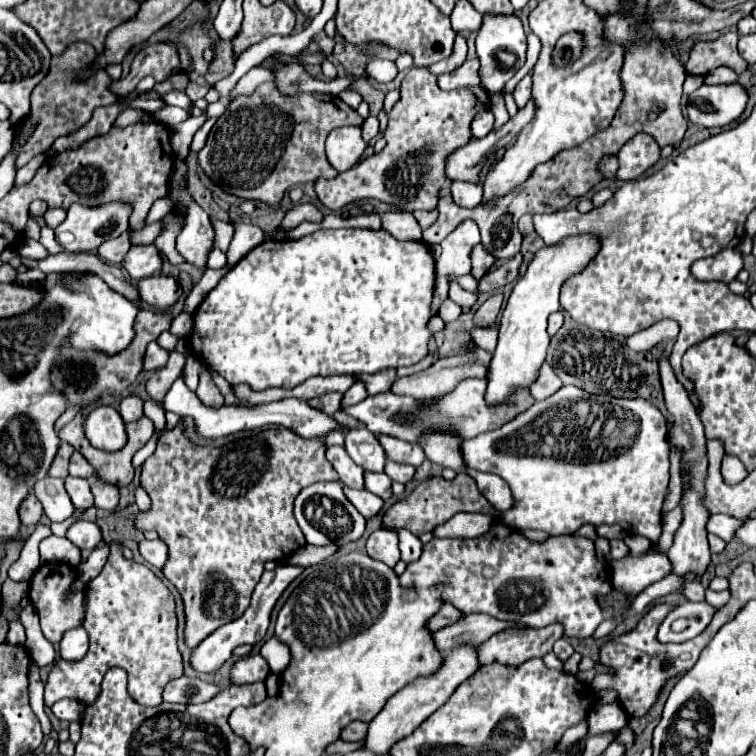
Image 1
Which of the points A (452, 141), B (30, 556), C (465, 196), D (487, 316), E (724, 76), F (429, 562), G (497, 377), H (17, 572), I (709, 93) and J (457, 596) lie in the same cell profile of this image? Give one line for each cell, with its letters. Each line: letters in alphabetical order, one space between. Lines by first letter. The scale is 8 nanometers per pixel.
A
B H
C
D
E
F J
G
I

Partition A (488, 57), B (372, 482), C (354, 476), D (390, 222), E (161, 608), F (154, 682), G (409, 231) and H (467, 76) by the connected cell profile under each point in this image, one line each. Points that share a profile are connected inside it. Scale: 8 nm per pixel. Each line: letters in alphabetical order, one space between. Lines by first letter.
A
B
C
D G
E F
H

